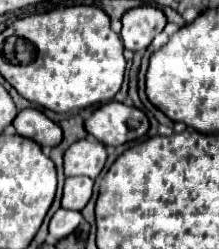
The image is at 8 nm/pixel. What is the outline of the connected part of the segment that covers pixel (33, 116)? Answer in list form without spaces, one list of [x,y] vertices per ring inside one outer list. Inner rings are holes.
[[[24,109],[16,115],[16,133],[36,141],[42,147],[56,147],[62,141],[62,129],[38,109]]]

